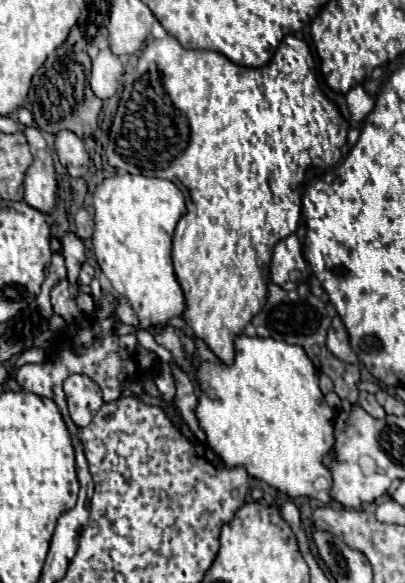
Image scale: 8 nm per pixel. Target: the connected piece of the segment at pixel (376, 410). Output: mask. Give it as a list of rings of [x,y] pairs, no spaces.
[[[360,392],[360,406],[374,418],[384,418],[386,412],[384,408],[376,402],[376,398],[372,394],[366,394],[366,392]]]

